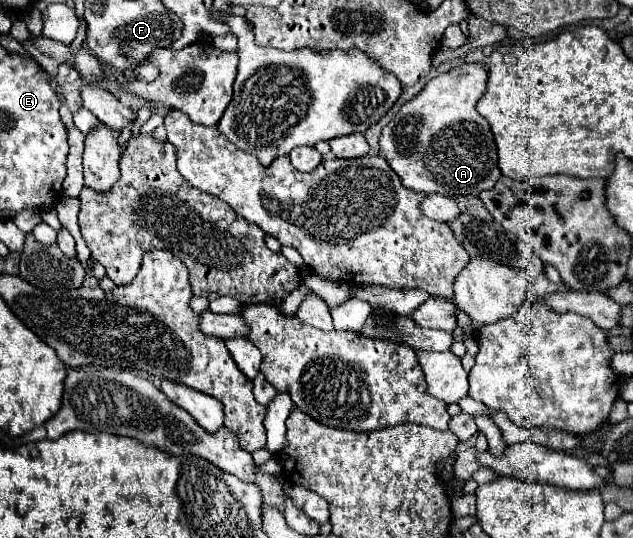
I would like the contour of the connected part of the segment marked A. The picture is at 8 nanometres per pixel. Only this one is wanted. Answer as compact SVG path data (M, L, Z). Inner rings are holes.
M483 64L451 68L431 78L383 128L379 138L381 154L407 188L451 198L477 196L481 190L491 190L501 178L491 128L475 108L485 94L487 76Z

